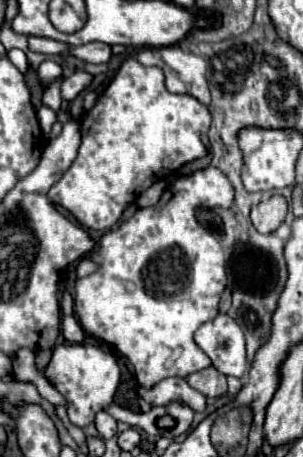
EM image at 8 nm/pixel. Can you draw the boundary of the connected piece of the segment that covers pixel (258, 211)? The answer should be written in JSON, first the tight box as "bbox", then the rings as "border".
{"bbox":[252,194,286,234],"border":[[[274,194],[268,200],[262,200],[258,206],[252,208],[252,224],[260,234],[274,232],[286,216],[286,198],[280,194]]]}

